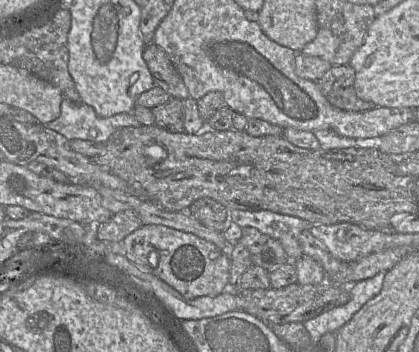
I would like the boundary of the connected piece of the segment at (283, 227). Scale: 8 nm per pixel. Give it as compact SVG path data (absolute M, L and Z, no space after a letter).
M229 210L232 222L240 228L253 227L276 240L284 248L289 262L296 262L303 256L299 235L309 230L311 224L304 219L279 214L268 210Z

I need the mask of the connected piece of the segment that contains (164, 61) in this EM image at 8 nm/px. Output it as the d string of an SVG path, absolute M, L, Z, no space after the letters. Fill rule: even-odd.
M154 43L146 44L143 59L152 75L154 86L159 86L172 98L185 100L190 97L181 76L159 46Z

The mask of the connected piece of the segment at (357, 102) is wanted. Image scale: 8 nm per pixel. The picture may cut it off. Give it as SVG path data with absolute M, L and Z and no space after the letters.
M350 65L333 66L316 82L329 103L338 109L362 112L376 107L358 97L354 88L355 71Z

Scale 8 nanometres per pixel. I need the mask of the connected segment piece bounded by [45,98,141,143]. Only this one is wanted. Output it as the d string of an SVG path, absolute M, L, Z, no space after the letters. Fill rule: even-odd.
M65 98L62 99L60 109L59 117L45 126L68 141L81 139L106 143L117 130L141 125L132 112L102 118L85 103L74 103Z

